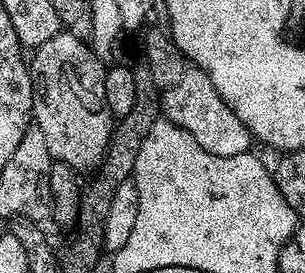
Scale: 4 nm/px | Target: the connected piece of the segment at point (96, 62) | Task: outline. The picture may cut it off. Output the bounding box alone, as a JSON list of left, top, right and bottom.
[29,31,113,171]

